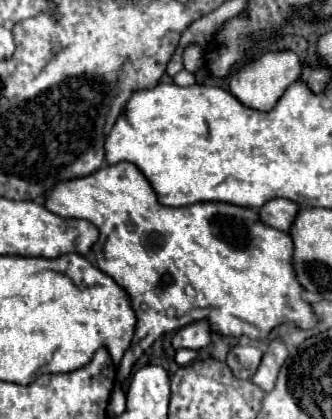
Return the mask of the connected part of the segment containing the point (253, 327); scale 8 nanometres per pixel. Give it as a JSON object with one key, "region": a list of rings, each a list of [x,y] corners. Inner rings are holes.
{"region":[[[128,161],[116,165],[104,165],[96,173],[86,177],[76,177],[68,181],[58,181],[46,195],[44,205],[70,219],[86,219],[94,223],[100,231],[98,241],[92,245],[90,257],[98,269],[110,275],[120,287],[124,287],[132,299],[132,309],[136,311],[138,323],[132,347],[122,357],[116,383],[124,385],[130,377],[132,365],[142,353],[164,333],[176,331],[192,321],[206,317],[212,331],[222,335],[248,335],[250,339],[266,337],[278,323],[296,323],[302,329],[310,329],[316,323],[310,303],[300,299],[300,283],[296,281],[292,269],[292,239],[284,231],[276,231],[262,225],[254,209],[204,201],[188,207],[164,207],[148,179],[142,171]],[[164,273],[172,275],[174,285],[160,285]]]}

